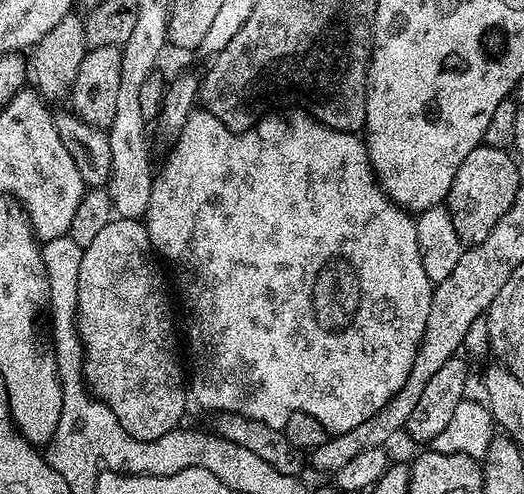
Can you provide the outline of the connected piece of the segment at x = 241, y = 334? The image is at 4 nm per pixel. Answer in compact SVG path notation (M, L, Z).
M204 108L194 109L193 114L187 116L187 124L183 124L183 132L179 132L172 143L169 159L161 171L156 171L143 221L149 233L150 247L177 269L177 286L185 305L185 334L189 337L187 390L192 401L197 401L205 410L242 414L276 430L285 430L292 414L306 414L329 430L325 432L335 435L351 432L351 428L359 428L363 420L371 420L371 416L375 416L375 412L403 388L427 328L434 283L429 281L423 268L423 256L419 256L414 215L396 206L377 183L364 141L357 134L324 126L304 109L293 109L297 110L290 114L266 113L252 130L241 134L228 130Z

